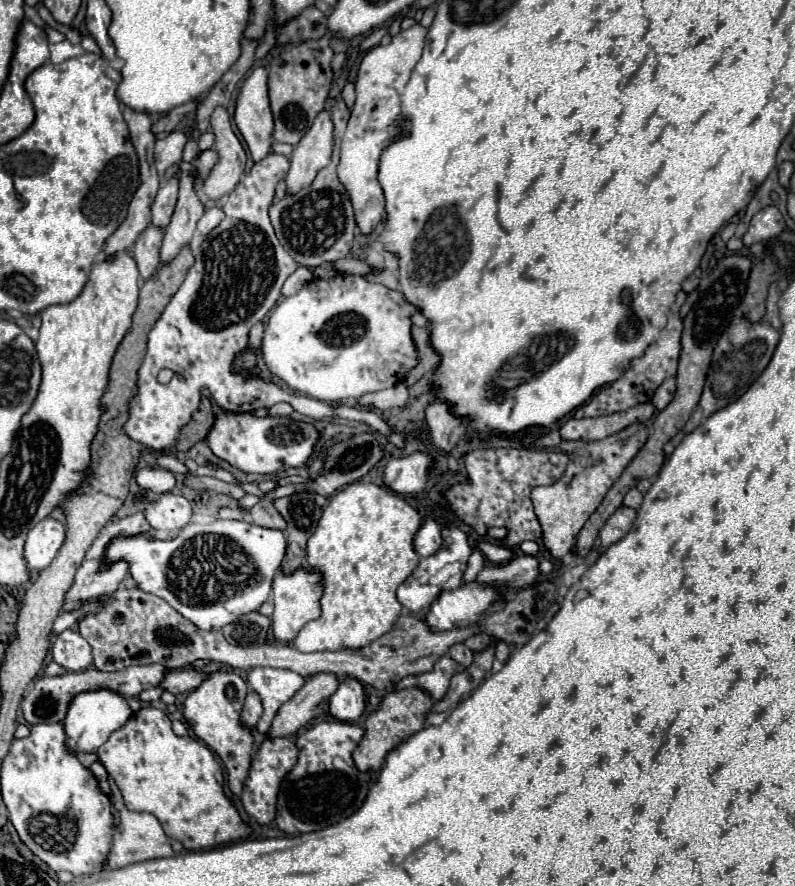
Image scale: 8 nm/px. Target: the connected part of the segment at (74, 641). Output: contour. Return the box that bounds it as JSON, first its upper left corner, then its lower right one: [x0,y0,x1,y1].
[52,630,92,672]

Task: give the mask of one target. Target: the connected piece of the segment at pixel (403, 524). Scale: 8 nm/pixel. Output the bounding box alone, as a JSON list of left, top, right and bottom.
[294,482,422,652]

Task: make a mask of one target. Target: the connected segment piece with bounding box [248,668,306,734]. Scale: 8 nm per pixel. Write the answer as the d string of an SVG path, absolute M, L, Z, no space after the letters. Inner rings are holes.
M254 668L248 676L248 684L254 692L260 694L264 704L264 714L256 726L258 732L266 734L280 706L288 702L302 686L304 678L286 668Z

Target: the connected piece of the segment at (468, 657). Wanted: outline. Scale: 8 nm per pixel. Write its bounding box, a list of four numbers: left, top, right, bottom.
[448,644,474,666]

